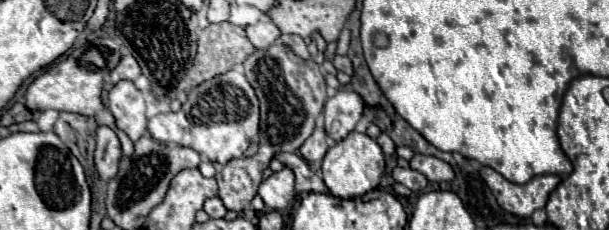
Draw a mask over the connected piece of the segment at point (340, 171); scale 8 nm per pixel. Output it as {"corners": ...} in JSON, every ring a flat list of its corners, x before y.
{"corners":[[350,132,344,140,336,142,324,156,322,162,322,178,330,190,332,196,338,198,356,198,366,194,368,190,374,190,384,174,384,154,376,140,372,140,366,134]]}

